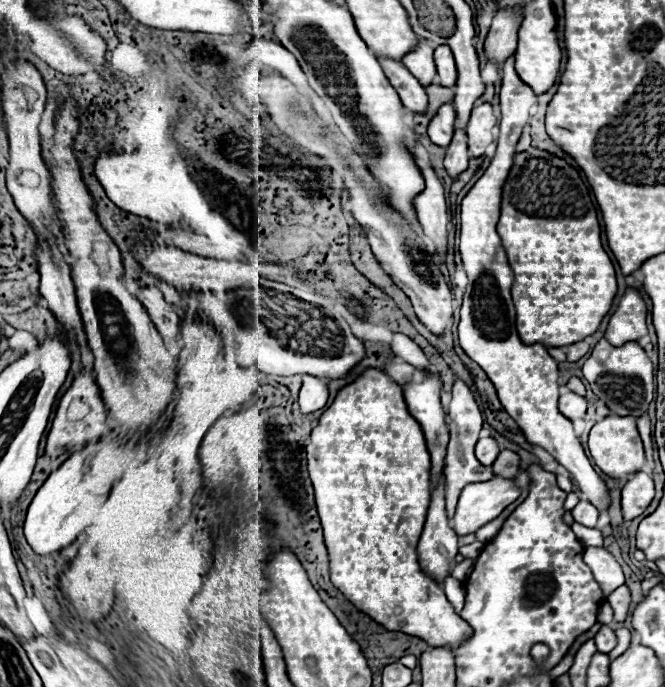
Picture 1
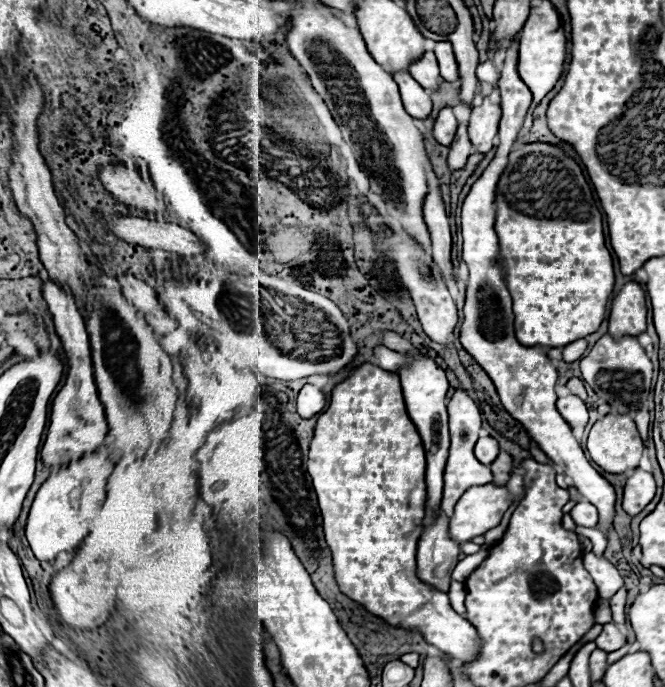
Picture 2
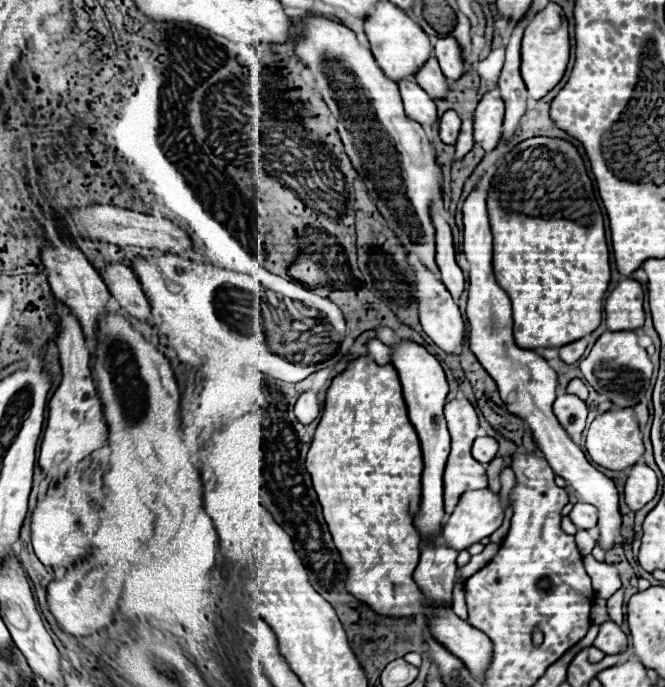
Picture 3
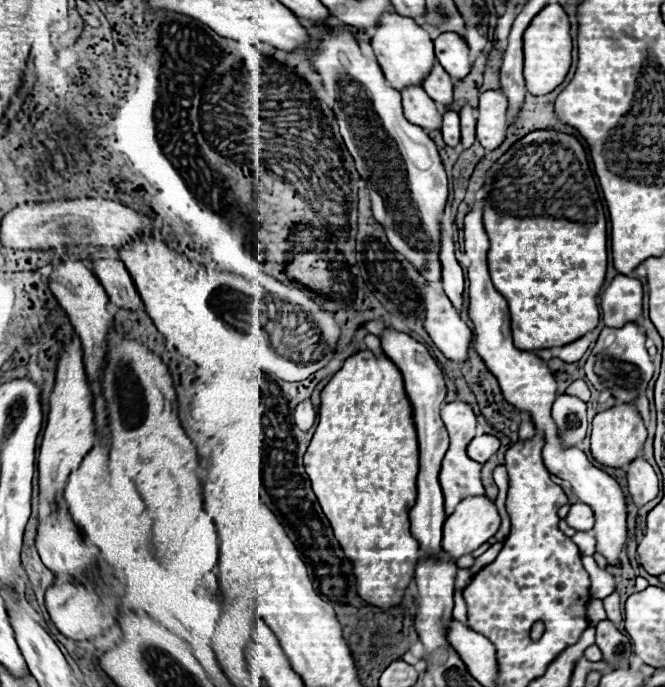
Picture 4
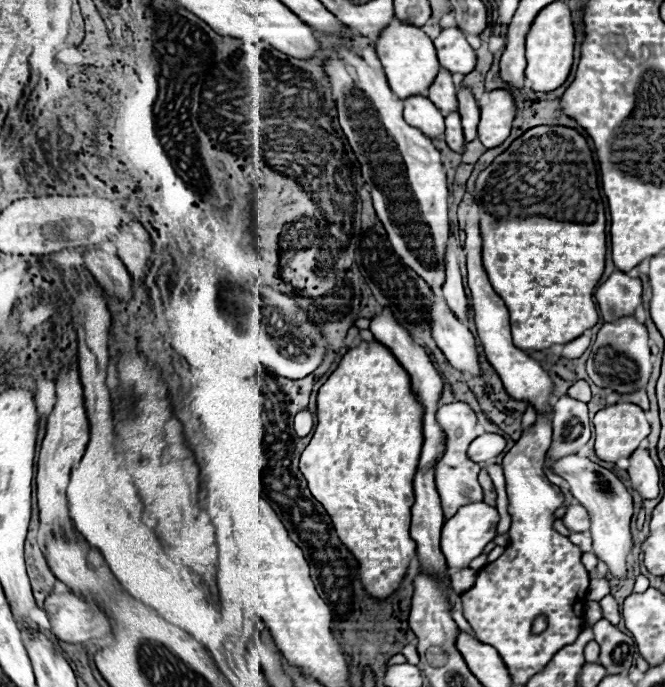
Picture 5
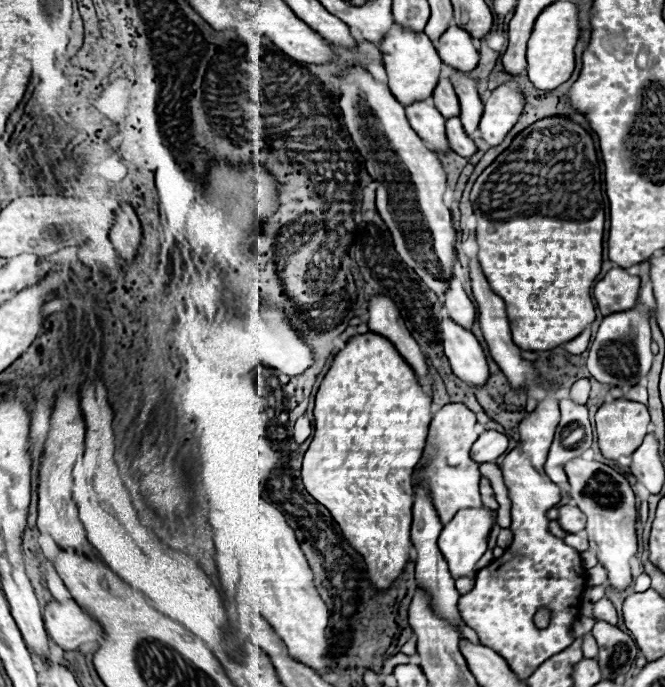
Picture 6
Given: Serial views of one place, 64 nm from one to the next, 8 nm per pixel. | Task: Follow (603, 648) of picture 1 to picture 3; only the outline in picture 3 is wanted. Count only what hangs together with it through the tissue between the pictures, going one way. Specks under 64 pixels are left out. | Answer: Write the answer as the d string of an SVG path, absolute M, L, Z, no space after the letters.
M612 620L600 624L600 634L594 640L594 646L606 654L618 654L628 648L628 636Z

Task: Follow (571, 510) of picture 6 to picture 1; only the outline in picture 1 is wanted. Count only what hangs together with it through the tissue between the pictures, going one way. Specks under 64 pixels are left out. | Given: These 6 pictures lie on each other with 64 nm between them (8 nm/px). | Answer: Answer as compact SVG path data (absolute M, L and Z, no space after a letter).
M578 502L572 508L572 516L574 516L574 522L578 522L578 524L582 524L586 528L596 528L598 510L590 502Z

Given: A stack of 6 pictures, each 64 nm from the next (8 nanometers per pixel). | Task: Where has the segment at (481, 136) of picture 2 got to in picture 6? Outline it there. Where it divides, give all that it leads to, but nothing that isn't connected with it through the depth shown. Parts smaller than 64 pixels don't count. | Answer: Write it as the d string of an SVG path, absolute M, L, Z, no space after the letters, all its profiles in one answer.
M502 84L492 90L492 96L484 104L484 116L480 120L480 132L486 144L496 146L518 122L524 108L524 96L512 84Z

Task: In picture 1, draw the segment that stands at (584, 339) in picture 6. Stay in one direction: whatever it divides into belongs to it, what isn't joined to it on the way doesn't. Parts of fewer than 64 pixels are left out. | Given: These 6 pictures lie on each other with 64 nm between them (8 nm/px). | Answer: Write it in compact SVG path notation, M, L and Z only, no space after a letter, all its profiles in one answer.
M582 340L582 342L574 342L574 344L570 344L568 350L566 350L566 354L568 354L568 360L576 362L576 360L580 360L584 354L588 354L588 350L590 350L590 346Z

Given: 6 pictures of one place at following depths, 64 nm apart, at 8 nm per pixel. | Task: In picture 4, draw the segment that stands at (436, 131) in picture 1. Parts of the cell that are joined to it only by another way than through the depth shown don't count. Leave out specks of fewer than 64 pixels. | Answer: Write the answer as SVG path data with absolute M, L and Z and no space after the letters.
M448 110L444 114L444 122L442 122L442 136L444 142L452 148L458 148L460 144L460 116L454 110Z

